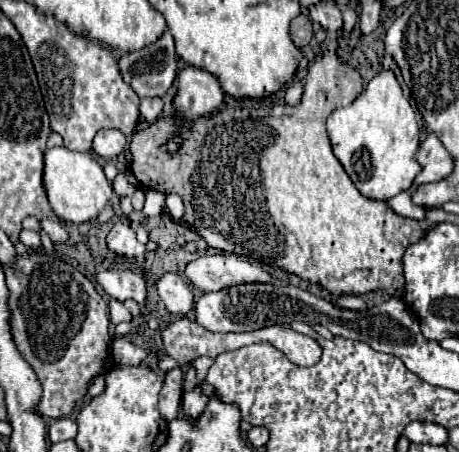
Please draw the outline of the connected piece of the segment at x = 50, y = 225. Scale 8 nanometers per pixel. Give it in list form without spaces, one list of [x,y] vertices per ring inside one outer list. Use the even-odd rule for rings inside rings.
[[[49,219],[41,221],[41,225],[43,225],[43,231],[49,235],[49,239],[51,239],[55,245],[67,245],[69,233],[65,231],[63,225],[59,225],[59,223],[55,223],[55,221],[49,221]]]

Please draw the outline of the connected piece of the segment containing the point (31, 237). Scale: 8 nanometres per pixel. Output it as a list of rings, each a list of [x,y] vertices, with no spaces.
[[[23,229],[19,239],[21,239],[21,243],[23,243],[25,247],[29,247],[29,249],[39,249],[39,247],[41,247],[41,237],[39,237],[39,233],[35,233],[35,231]]]

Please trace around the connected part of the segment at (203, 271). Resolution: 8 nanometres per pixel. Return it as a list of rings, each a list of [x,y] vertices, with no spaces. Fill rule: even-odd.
[[[211,253],[203,255],[185,265],[185,277],[189,283],[203,291],[221,291],[239,283],[273,283],[275,279],[259,265],[251,265],[247,257],[233,253]]]

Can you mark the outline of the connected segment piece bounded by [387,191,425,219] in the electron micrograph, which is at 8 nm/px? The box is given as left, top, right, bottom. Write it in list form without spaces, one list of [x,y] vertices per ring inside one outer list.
[[[409,191],[397,193],[395,197],[391,197],[391,201],[387,201],[387,205],[395,213],[399,213],[401,217],[409,217],[409,219],[423,219],[425,217],[425,209],[411,203],[411,193]]]

